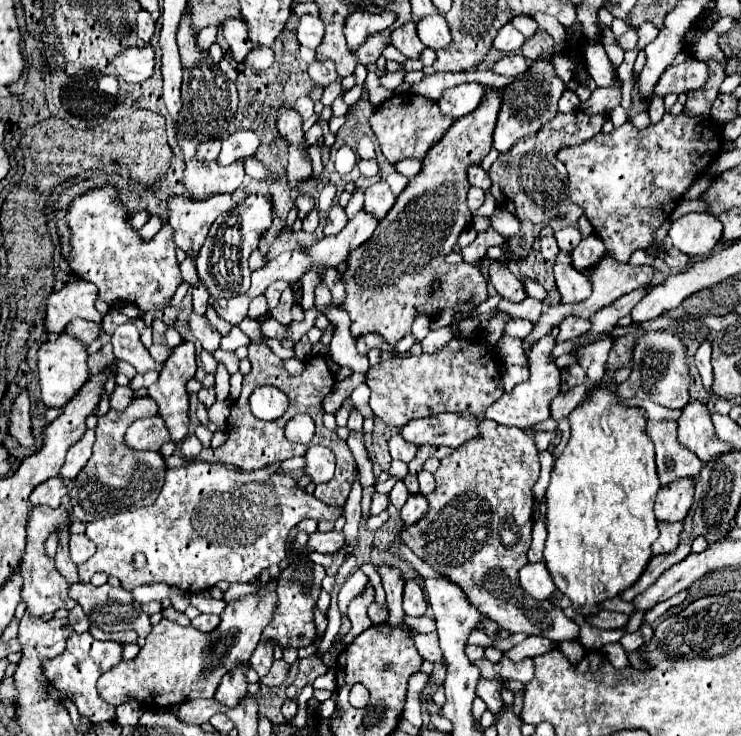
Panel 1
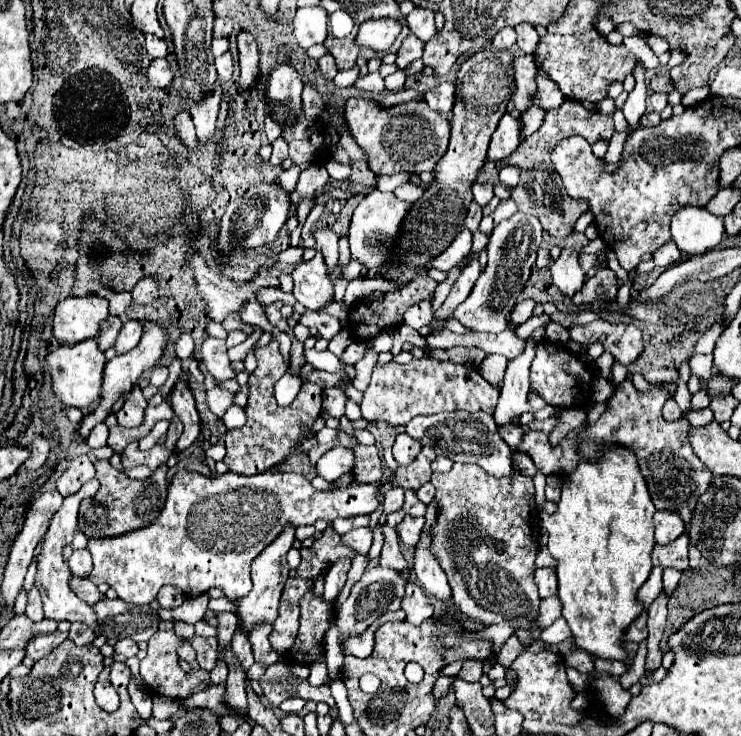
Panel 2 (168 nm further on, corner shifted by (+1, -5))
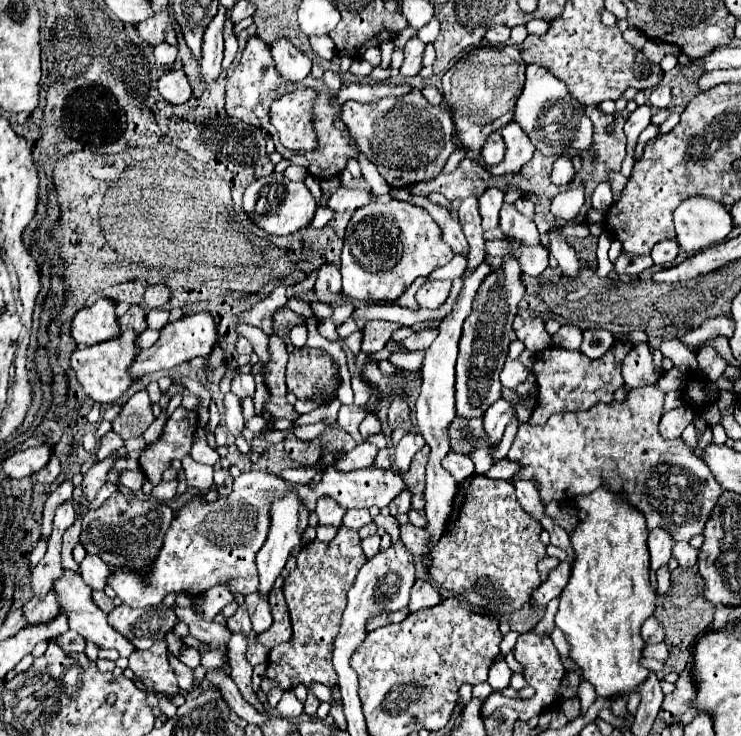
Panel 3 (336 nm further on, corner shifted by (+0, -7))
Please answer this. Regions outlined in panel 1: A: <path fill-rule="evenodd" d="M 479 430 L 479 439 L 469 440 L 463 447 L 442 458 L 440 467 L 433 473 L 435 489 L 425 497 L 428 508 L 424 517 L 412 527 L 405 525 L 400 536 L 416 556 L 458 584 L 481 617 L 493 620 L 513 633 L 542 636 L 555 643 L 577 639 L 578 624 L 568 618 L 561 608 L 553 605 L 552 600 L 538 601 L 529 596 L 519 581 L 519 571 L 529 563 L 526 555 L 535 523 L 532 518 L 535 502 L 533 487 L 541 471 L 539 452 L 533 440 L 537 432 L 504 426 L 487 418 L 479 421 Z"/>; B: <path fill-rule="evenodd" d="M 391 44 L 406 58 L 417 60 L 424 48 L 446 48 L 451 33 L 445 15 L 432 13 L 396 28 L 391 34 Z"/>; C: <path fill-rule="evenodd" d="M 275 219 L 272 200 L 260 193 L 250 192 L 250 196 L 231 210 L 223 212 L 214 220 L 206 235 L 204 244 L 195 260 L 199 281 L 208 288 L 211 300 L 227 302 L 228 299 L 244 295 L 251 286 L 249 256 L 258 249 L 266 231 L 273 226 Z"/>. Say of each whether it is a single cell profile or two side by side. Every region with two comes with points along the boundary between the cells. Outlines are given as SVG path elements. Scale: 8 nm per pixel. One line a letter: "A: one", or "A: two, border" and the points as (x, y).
A: one
B: two, border (416, 22), (416, 35), (427, 46)
C: one

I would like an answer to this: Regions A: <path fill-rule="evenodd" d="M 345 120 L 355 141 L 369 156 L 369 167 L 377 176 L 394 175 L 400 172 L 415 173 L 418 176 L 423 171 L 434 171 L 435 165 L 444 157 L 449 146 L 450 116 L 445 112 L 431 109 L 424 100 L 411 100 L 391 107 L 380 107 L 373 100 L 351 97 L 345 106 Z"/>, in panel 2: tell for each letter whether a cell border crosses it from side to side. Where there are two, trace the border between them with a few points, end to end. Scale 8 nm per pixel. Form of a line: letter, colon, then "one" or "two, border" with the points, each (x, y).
A: one

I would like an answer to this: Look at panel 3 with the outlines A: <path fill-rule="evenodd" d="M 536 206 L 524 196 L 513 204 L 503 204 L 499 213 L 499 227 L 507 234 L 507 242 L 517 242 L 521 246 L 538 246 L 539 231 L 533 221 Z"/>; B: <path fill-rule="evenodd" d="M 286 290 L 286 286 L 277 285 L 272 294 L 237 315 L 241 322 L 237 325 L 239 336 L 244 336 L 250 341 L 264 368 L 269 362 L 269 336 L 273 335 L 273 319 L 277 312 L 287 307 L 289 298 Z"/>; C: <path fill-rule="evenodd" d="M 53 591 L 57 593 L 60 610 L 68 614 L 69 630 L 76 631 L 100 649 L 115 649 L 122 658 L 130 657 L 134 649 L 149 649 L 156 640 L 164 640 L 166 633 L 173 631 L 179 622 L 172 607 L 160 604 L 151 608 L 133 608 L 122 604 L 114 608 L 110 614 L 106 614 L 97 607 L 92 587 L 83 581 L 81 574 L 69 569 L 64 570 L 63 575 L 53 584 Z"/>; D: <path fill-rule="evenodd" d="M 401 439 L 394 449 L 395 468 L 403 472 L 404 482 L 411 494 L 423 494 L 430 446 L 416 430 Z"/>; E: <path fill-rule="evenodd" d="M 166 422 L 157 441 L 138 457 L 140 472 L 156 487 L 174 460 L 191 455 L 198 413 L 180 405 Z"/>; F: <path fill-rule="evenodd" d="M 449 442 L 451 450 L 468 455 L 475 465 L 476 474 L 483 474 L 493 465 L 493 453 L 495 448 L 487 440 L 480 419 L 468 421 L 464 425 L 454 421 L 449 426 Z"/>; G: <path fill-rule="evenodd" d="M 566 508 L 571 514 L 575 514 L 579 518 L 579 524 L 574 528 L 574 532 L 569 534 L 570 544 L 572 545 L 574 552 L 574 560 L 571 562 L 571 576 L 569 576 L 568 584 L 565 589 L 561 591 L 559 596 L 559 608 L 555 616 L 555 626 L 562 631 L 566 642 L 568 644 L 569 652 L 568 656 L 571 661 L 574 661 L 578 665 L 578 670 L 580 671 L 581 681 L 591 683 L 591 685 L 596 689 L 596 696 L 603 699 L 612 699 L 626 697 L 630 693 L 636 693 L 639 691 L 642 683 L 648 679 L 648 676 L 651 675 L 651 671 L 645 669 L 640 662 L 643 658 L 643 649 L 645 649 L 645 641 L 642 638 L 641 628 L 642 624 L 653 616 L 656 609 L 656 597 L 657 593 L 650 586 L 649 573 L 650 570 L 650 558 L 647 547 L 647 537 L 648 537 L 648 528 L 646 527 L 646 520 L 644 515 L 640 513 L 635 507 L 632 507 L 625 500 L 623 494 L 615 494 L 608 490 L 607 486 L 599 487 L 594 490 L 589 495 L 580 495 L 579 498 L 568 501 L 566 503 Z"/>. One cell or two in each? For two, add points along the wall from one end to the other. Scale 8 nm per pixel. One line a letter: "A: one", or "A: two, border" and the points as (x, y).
A: two, border (513, 204), (519, 212), (532, 221)
B: two, border (241, 324), (251, 324), (269, 335)
C: two, border (108, 614), (106, 617), (108, 622), (136, 648)
D: two, border (424, 443), (412, 457), (408, 468), (403, 472)
E: one
F: one
G: one

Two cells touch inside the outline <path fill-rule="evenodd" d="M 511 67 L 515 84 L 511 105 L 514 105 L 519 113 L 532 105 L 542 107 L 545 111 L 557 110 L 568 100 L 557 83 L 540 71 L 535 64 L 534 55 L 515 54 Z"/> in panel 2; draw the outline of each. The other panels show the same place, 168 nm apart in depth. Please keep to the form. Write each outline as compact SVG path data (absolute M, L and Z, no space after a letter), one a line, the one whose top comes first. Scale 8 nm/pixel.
M522 53L515 54L511 67L515 84L511 105L523 113L533 105L531 98L536 92L535 75L539 68L535 64L534 55Z
M540 69L537 70L535 75L535 84L536 92L531 98L534 106L542 107L545 111L557 110L568 100L557 86L557 83L549 79L546 73L543 73Z

